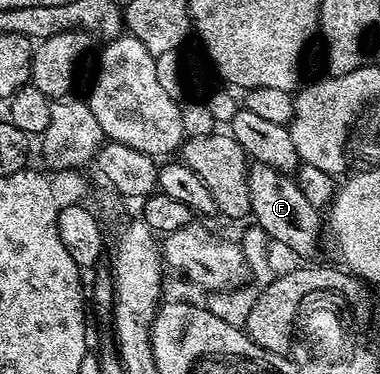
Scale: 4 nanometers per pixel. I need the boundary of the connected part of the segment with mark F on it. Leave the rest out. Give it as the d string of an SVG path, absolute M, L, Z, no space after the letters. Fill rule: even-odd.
M252 161L248 167L251 216L275 244L277 241L285 245L290 252L300 257L312 257L320 241L322 245L322 213L316 210L314 202L308 201L303 187L296 179L282 171L274 171L274 167L266 167L266 163Z

